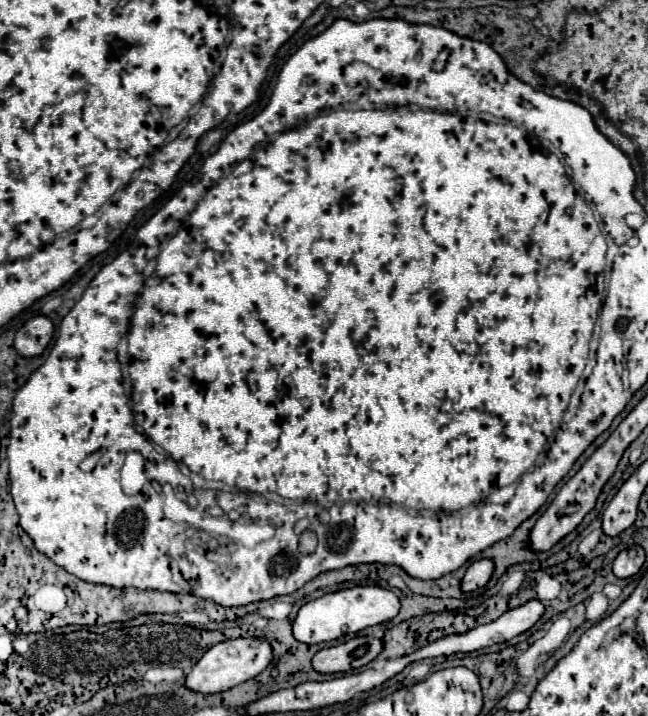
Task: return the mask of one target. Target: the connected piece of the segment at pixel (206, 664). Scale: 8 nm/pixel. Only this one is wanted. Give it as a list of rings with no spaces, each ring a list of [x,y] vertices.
[[[232,639],[232,641],[222,641],[208,649],[202,659],[188,671],[186,675],[186,687],[196,693],[220,693],[226,689],[232,689],[248,679],[254,679],[260,671],[266,669],[266,665],[272,659],[272,647],[264,639]]]

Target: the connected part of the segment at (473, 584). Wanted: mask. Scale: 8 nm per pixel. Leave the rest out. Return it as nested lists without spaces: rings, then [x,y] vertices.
[[[478,559],[474,561],[466,575],[462,577],[462,583],[460,583],[460,589],[462,593],[470,593],[470,591],[476,591],[476,589],[482,589],[490,577],[494,573],[494,561],[492,559]]]

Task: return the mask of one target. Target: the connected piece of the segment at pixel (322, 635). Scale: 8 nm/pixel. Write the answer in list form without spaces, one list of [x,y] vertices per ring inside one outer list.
[[[352,587],[336,593],[322,595],[314,601],[308,601],[300,607],[292,631],[294,639],[300,643],[328,643],[334,639],[340,639],[348,633],[360,633],[366,627],[374,627],[378,623],[386,623],[394,619],[400,611],[400,601],[390,589],[382,587]]]

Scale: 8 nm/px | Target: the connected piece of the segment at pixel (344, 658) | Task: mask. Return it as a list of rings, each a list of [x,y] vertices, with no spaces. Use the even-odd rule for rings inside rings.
[[[360,635],[356,639],[340,643],[336,647],[320,649],[312,659],[312,667],[318,673],[356,671],[356,669],[368,665],[380,651],[382,651],[380,639],[370,639],[370,637]]]

